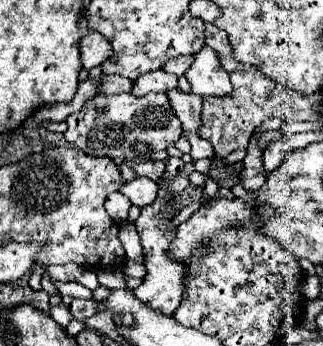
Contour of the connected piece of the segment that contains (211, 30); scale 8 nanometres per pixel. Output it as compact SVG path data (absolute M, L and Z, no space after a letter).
M206 23L204 37L206 37L206 41L204 41L206 47L210 47L210 49L214 49L214 51L218 53L218 59L220 59L222 67L224 67L228 73L232 73L232 71L244 71L244 69L246 69L244 65L240 65L240 63L236 63L236 61L232 59L230 41L228 41L226 33L220 31L214 23Z

